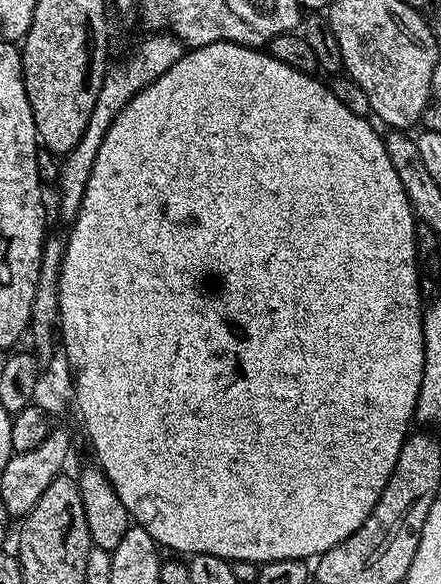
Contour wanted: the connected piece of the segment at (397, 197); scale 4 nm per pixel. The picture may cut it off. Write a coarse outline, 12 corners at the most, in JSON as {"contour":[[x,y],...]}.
{"contour":[[193,47],[59,273],[159,547],[317,559],[424,376],[370,118]]}

